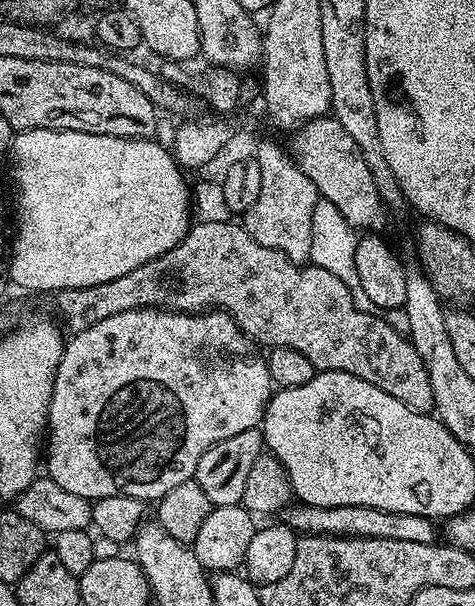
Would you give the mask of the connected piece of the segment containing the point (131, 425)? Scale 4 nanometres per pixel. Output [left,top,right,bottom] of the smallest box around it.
[47,306,275,500]

